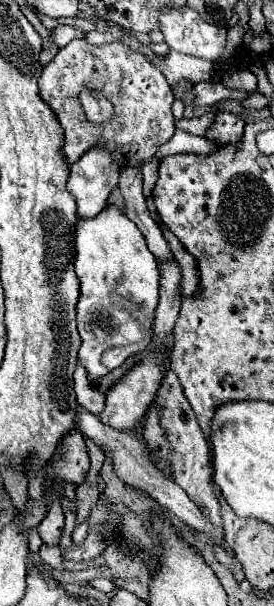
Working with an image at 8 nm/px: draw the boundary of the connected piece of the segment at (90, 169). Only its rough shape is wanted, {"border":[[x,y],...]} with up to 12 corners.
{"border":[[95,145],[71,163],[69,193],[83,219],[99,215],[121,165]]}

